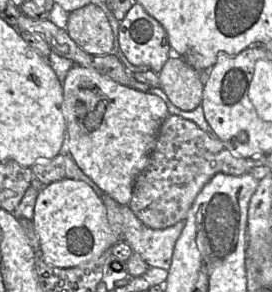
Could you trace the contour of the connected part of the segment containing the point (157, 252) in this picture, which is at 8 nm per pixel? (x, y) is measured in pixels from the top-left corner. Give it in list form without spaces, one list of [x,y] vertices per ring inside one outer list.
[[[129,204],[120,205],[120,211],[123,216],[124,225],[123,240],[125,240],[132,247],[134,252],[139,253],[150,267],[158,267],[165,269],[168,276],[168,270],[171,265],[174,247],[176,241],[182,233],[182,230],[184,229],[185,219],[182,219],[175,225],[165,229],[152,229],[143,224],[137,218],[137,216],[131,210]]]

